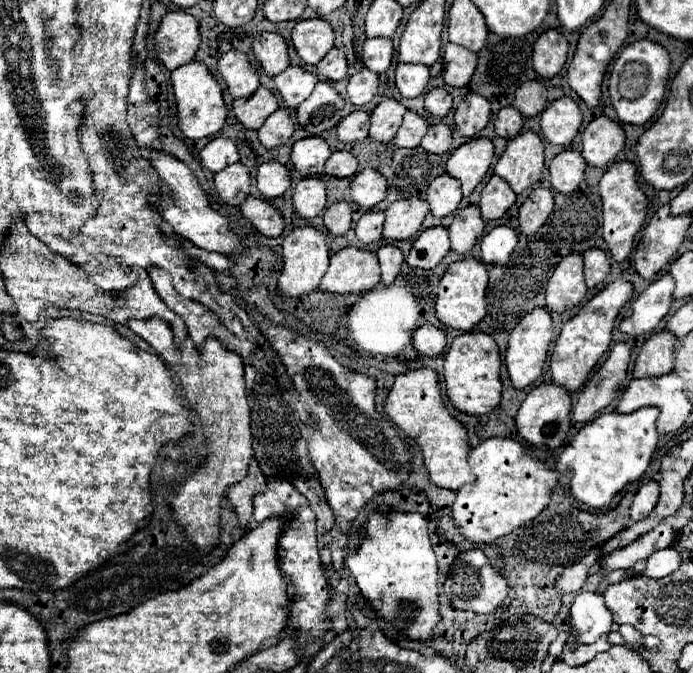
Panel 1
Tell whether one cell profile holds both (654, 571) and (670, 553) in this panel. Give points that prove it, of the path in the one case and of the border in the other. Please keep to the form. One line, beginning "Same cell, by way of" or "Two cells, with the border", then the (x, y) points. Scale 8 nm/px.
Same cell, by way of (663, 564)

